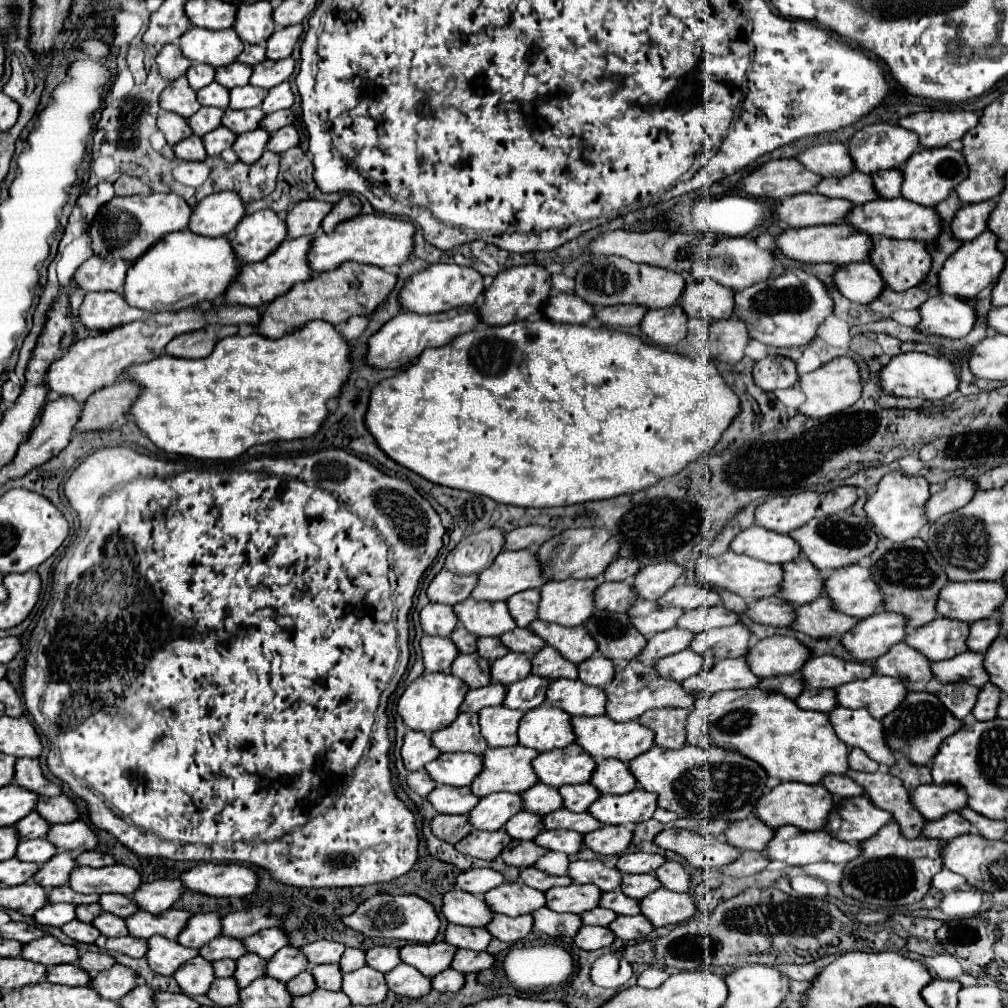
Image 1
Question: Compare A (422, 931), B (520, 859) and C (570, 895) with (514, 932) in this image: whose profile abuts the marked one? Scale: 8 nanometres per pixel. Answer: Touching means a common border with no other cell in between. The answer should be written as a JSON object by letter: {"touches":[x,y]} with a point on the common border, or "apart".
{"A":"apart","B":"apart","C":"apart"}

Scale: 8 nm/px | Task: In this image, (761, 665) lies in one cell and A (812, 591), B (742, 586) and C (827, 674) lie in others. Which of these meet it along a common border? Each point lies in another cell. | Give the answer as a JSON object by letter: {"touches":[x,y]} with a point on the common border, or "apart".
{"A":"apart","B":"apart","C":{"touches":[803,665]}}

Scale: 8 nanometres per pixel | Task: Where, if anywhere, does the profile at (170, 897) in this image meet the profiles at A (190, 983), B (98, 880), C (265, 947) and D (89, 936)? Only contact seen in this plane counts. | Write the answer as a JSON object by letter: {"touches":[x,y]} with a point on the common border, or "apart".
{"A":"apart","B":{"touches":[134,890]},"C":"apart","D":"apart"}

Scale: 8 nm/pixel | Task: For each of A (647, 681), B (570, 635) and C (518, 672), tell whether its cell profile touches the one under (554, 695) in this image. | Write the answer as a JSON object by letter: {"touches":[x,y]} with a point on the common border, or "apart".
{"A":{"touches":[605,700]},"B":"apart","C":"apart"}

